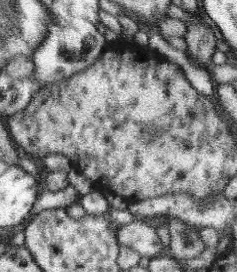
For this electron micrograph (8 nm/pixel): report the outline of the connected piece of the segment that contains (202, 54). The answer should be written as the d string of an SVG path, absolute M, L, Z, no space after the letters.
M185 23L187 32L185 41L187 42L188 55L194 64L206 67L213 53L216 51L216 37L211 29L202 23Z

